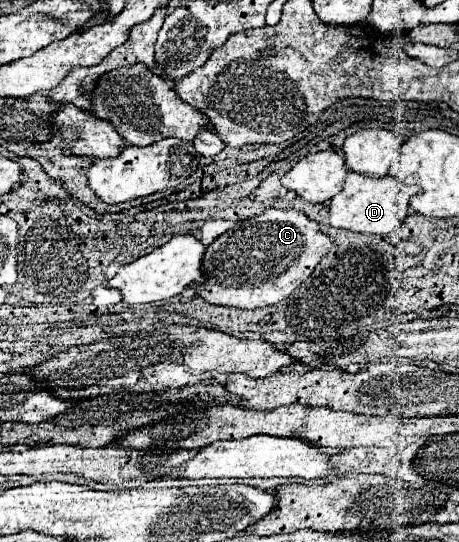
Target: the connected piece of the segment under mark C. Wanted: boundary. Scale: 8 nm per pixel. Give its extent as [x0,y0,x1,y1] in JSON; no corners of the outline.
[195,209,331,309]

